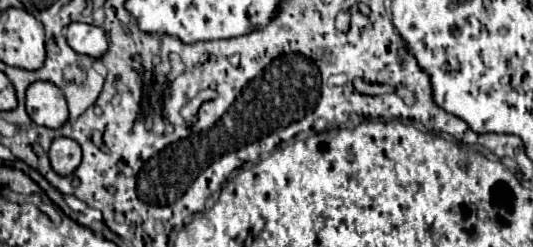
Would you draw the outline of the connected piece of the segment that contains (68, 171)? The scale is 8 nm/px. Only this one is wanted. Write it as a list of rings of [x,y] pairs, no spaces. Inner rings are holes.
[[[57,138],[49,148],[49,160],[57,174],[71,176],[81,164],[81,148],[71,138]]]

